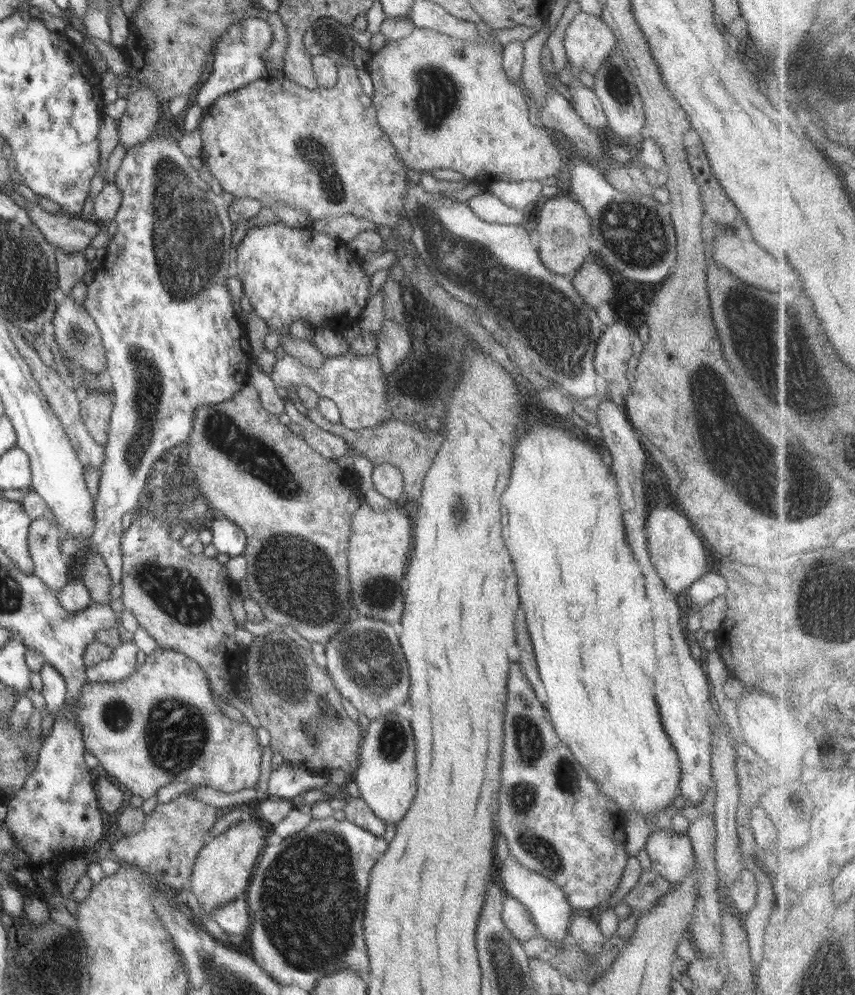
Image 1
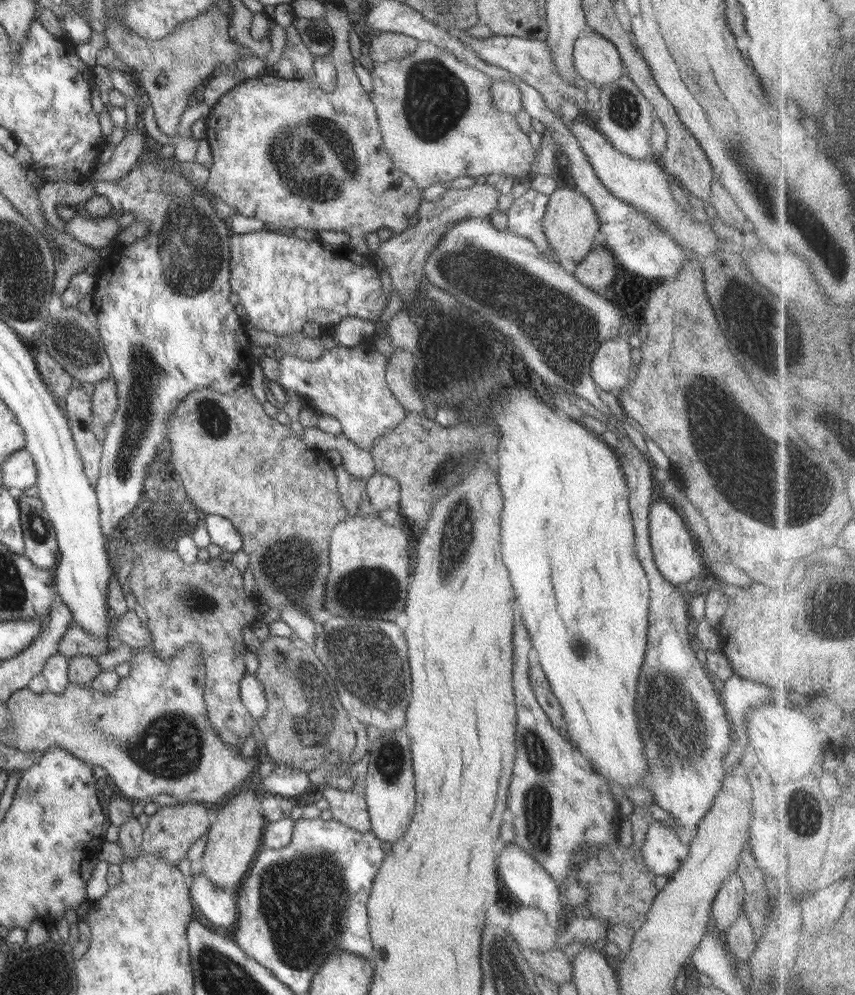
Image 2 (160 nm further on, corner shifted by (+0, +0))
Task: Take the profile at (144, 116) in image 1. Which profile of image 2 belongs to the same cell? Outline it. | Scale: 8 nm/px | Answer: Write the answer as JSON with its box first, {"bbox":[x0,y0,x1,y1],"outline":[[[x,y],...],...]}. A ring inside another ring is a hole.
{"bbox":[90,129,146,182],"outline":[[[136,129],[124,136],[120,144],[114,146],[112,158],[105,164],[98,163],[98,166],[92,172],[90,179],[95,182],[106,182],[110,180],[120,180],[137,166],[137,161],[143,153],[146,145],[146,136]]]}

